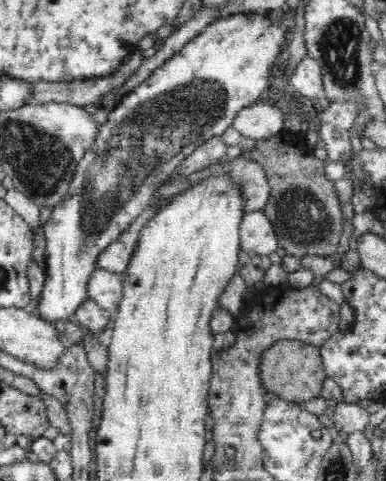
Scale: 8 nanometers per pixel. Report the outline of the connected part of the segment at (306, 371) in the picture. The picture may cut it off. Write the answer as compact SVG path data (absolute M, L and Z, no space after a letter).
M281 340L269 348L264 353L260 366L261 381L267 392L301 405L317 398L323 390L324 380L328 378L320 351L320 346L303 340Z

